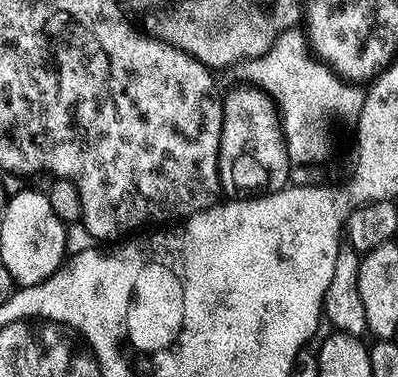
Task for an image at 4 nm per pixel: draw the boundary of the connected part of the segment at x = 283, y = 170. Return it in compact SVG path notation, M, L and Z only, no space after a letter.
M250 90L235 91L223 101L219 185L222 194L227 197L254 197L280 191L288 186L287 174L293 171L276 106L268 95Z

